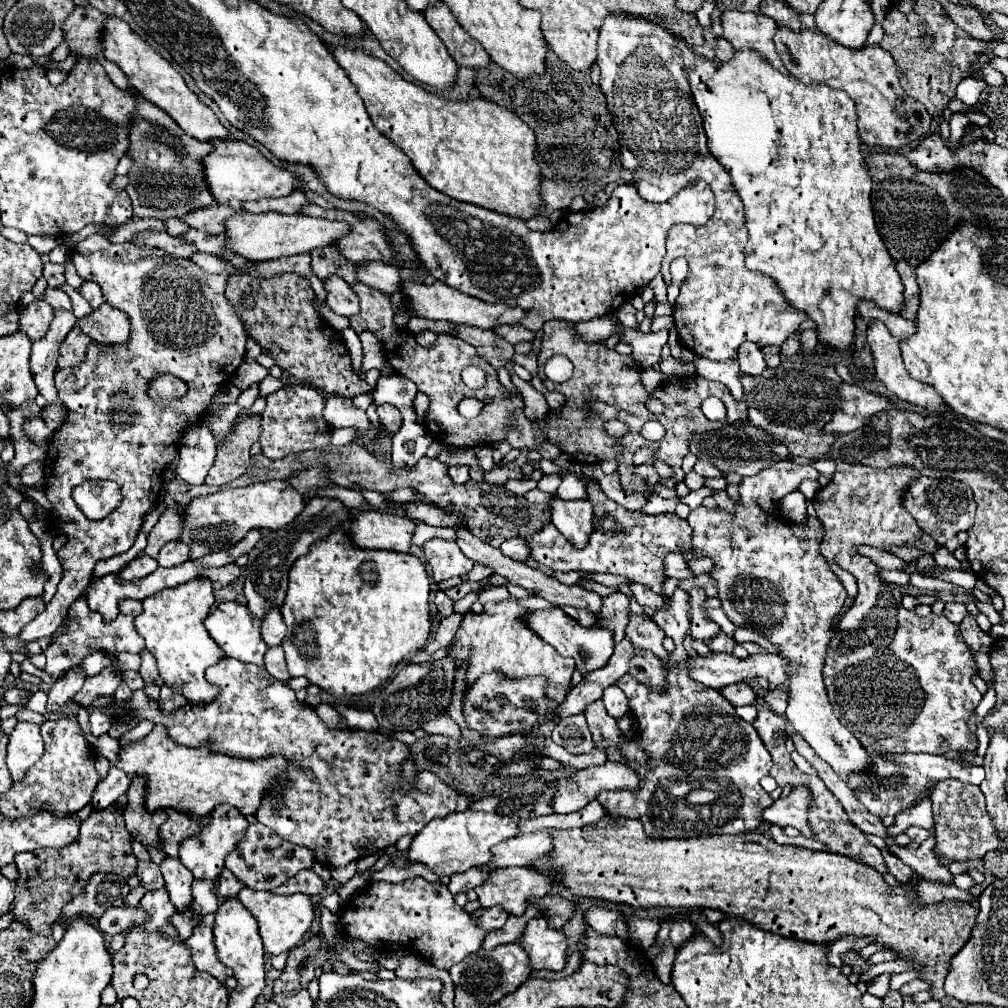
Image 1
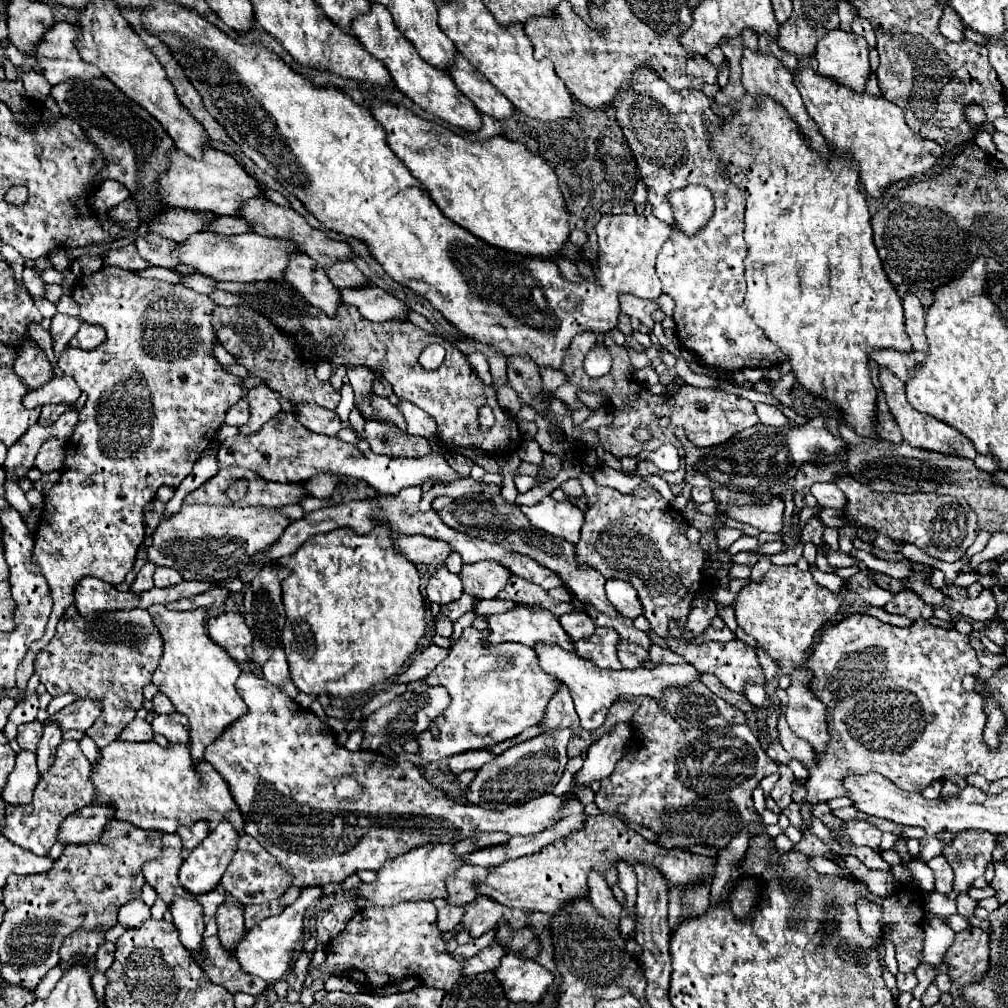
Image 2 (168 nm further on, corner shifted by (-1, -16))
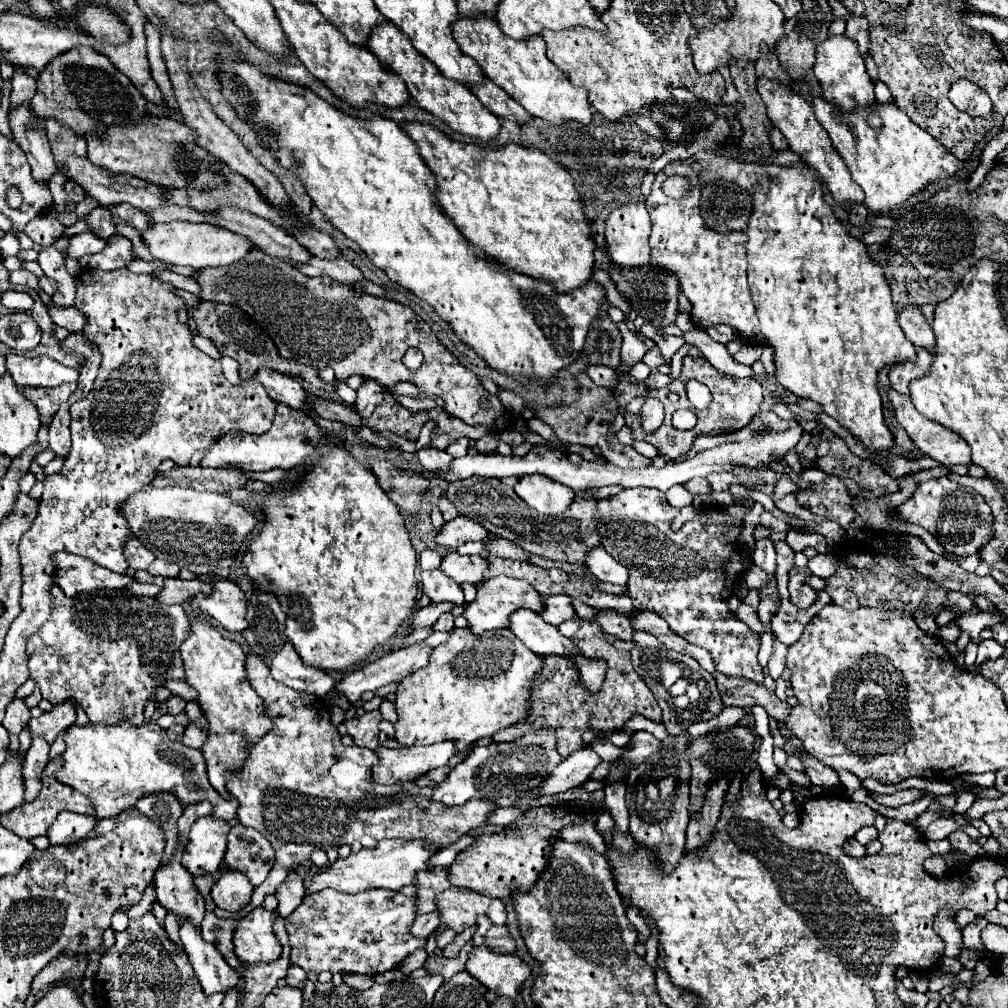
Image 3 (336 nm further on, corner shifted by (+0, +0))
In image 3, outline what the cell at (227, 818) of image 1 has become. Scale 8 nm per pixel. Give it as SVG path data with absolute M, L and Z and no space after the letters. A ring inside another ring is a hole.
M204 816L192 824L188 844L184 846L182 864L192 876L214 874L226 852L226 836L230 832L228 822Z

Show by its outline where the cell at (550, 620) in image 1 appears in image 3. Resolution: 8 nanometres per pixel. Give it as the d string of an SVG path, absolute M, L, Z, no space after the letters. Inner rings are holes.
M496 576L490 580L482 580L476 586L476 598L464 606L464 618L468 620L468 628L480 636L486 630L496 630L496 628L508 628L508 618L514 610L518 608L528 608L538 612L542 608L542 596L526 582L518 578L508 578L508 576Z

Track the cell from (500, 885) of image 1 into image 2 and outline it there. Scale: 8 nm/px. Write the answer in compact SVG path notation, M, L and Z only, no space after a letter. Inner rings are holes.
M477 896L475 902L465 906L463 928L471 932L471 936L481 936L491 928L497 928L503 918L503 904L489 900L489 896Z

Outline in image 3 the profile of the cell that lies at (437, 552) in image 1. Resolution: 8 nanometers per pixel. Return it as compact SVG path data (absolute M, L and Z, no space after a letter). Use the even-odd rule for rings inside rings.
M438 568L422 572L420 584L422 584L422 592L430 598L430 604L440 604L440 602L450 602L454 606L464 604L464 592L460 584L444 576Z

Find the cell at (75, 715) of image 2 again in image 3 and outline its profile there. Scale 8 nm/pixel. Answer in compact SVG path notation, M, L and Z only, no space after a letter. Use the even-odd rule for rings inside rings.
M62 702L62 704L54 706L50 712L42 714L40 718L32 718L28 724L28 730L30 730L32 738L40 736L40 738L48 740L48 744L52 744L56 740L56 736L74 722L76 722L76 710L74 710L72 702Z

